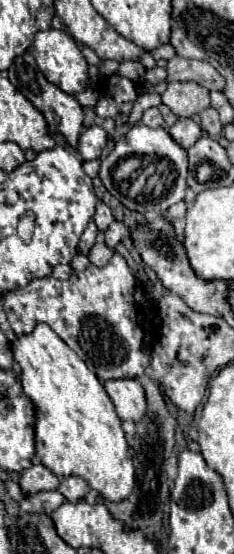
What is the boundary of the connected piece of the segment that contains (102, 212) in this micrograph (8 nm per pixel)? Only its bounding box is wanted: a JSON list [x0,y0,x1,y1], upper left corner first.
[94,203,114,231]

